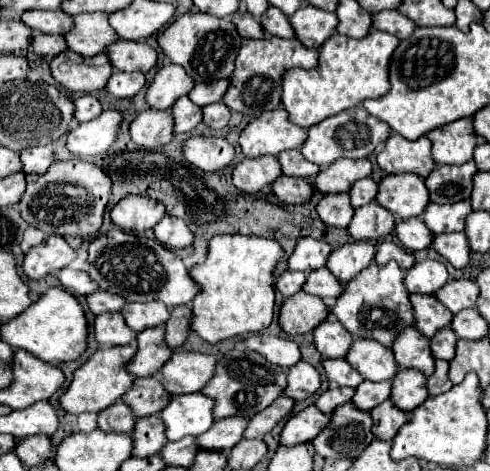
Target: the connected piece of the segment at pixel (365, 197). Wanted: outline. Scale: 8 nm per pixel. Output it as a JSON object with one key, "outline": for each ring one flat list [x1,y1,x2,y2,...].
{"outline":[[361,178,357,180,351,190,349,190,349,196,351,196,351,202,353,202,353,208,359,208,359,206,365,206,369,204,377,194,377,184,373,178]]}

